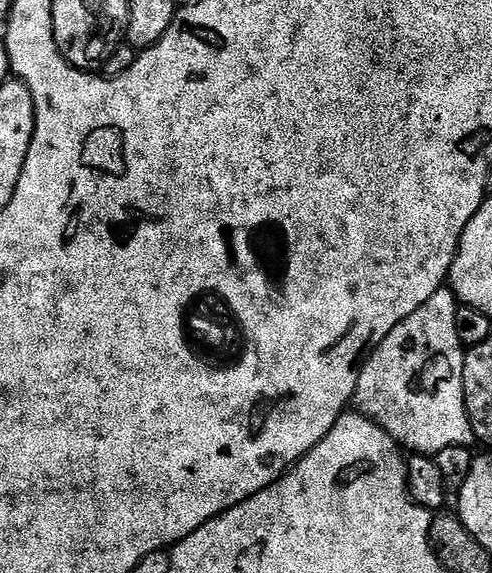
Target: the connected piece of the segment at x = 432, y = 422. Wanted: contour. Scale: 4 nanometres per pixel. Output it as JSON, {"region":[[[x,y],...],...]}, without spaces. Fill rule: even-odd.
{"region":[[[443,287],[419,307],[379,347],[361,366],[359,383],[353,396],[356,412],[374,421],[387,435],[394,437],[402,450],[413,455],[435,455],[446,447],[472,446],[475,438],[469,422],[469,412],[465,406],[463,391],[463,363],[466,350],[459,343],[459,334],[455,332],[455,315],[459,302],[452,288]]]}

